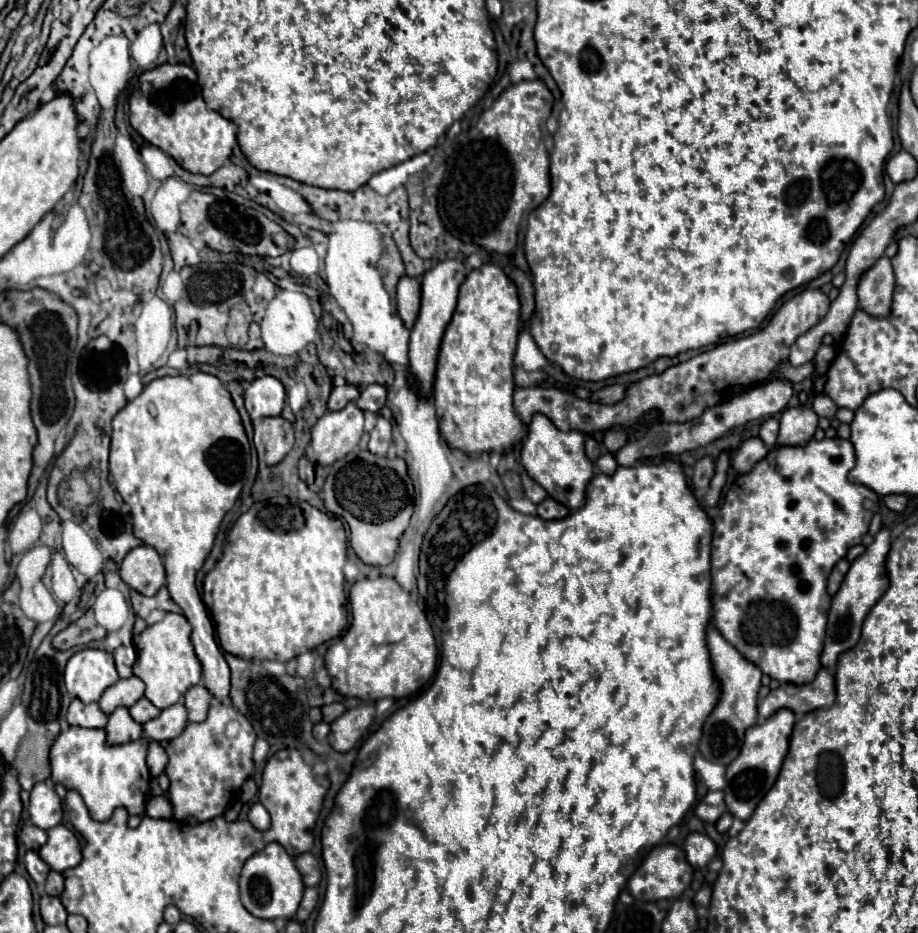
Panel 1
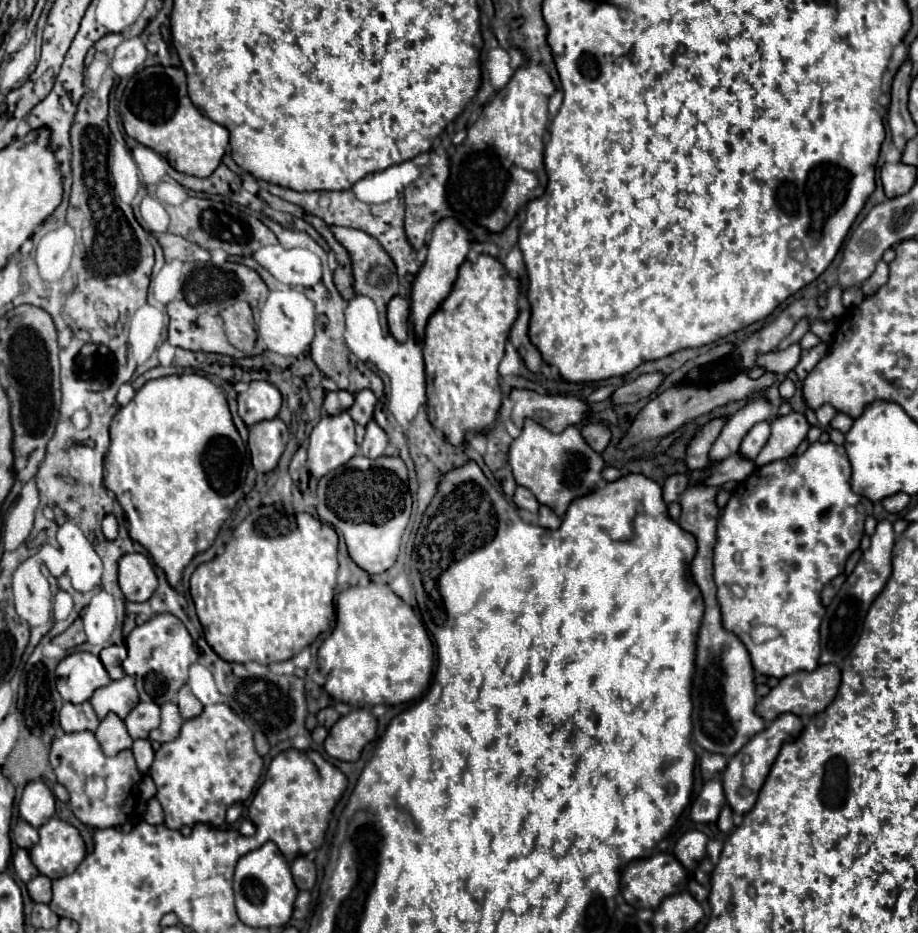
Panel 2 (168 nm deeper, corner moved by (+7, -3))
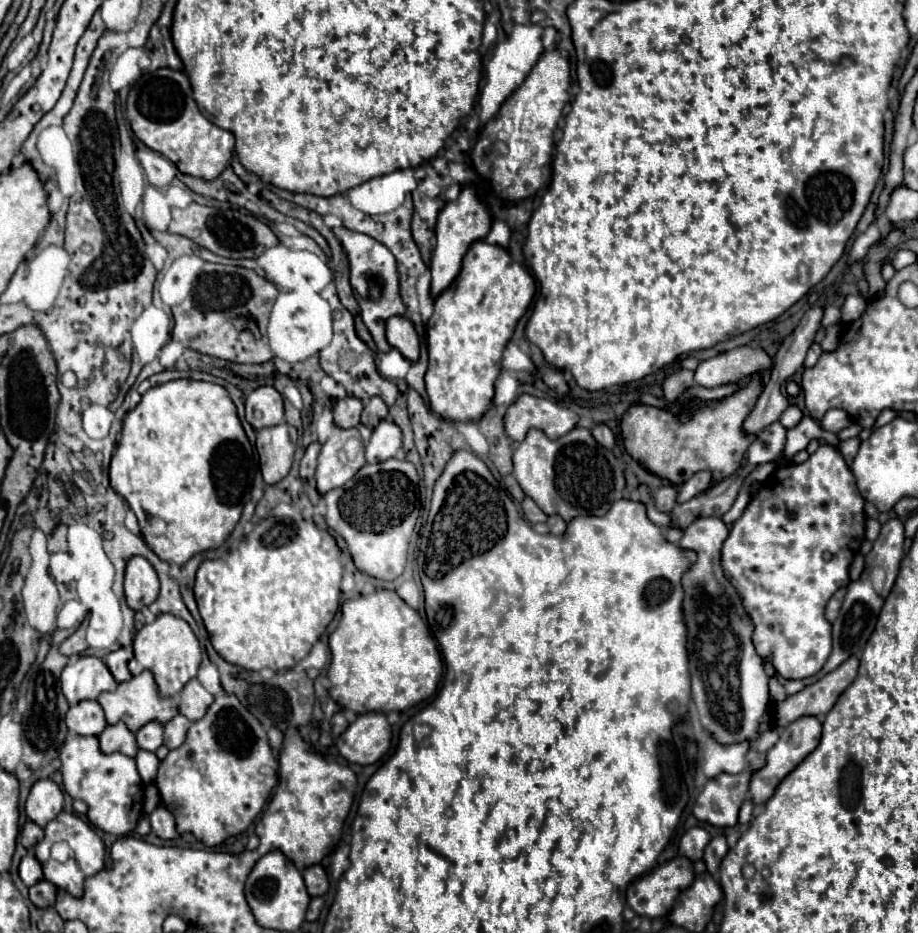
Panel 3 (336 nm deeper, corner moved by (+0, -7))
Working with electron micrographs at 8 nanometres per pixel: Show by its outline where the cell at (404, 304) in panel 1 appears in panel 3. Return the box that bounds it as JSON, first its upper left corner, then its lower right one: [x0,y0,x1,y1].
[387,317,419,363]

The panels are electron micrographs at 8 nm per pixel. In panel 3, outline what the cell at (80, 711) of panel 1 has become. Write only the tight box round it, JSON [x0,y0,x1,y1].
[65,701,107,735]

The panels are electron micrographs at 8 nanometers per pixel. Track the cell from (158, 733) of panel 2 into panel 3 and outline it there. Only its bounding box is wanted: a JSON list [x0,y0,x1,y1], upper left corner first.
[165,715,191,749]

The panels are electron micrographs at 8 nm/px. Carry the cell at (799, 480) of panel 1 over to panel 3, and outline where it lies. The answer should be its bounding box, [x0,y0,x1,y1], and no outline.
[721,445,865,679]

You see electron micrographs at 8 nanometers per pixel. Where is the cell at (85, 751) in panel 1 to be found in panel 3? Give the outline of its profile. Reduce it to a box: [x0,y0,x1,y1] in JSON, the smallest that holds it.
[61,735,143,837]

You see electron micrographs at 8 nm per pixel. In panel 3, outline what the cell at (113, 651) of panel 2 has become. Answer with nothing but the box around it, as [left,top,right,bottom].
[105,647,133,683]

